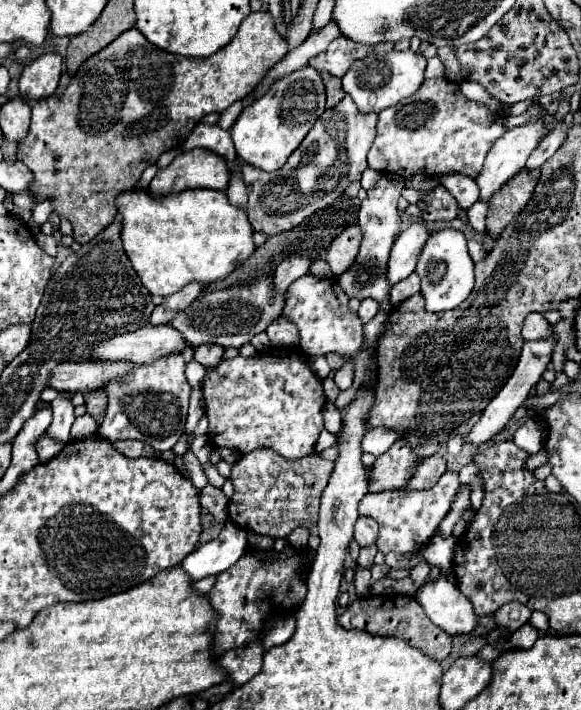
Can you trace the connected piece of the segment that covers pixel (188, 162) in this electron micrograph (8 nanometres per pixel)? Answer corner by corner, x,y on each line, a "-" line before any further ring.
195,148
175,156
167,168
157,170
157,176
149,184
149,192
153,196
165,196
191,188
227,190
229,180
229,166
221,156
211,150

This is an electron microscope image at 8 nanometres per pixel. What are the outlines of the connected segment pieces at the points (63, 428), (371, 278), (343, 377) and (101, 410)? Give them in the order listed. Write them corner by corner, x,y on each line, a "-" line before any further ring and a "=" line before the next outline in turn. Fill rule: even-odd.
61,392
59,398
55,398
55,400
51,402
53,422
51,422
49,430
47,430
47,434
53,436
53,438
57,438
57,440
61,440
61,442
69,441
70,429
75,421
72,396
73,394
71,394
71,392
67,392
67,394
=
383,174
375,182
375,186
367,192
367,198
361,202
361,210
359,210
359,226
363,230
361,250
359,250
353,266
339,278
339,286
349,294
349,298
359,298
359,300
373,298
377,302
383,302
389,298
391,286
387,284
387,278
385,278
385,266
387,266
389,250
403,226
401,218
399,218
399,210
397,210
397,200
401,196
403,186
405,184
403,184
401,176
=
347,362
347,372
337,372
335,382
337,382
337,386
341,390
345,390
345,388
351,386
351,382
353,382
353,364
351,362
=
93,390
93,392
87,392
85,394
85,408
87,408
87,414
91,414
97,422
97,426
103,422
103,416
105,416
105,394
101,394
101,390

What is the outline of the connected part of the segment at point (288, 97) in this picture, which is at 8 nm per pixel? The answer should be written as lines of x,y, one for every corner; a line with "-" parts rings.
311,66
295,70
275,82
265,96
247,106
231,128
231,136
241,162
273,172
281,168
295,148
303,142
317,118
325,110
325,86
319,72

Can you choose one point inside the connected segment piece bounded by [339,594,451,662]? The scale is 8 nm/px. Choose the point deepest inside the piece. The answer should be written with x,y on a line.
402,616

